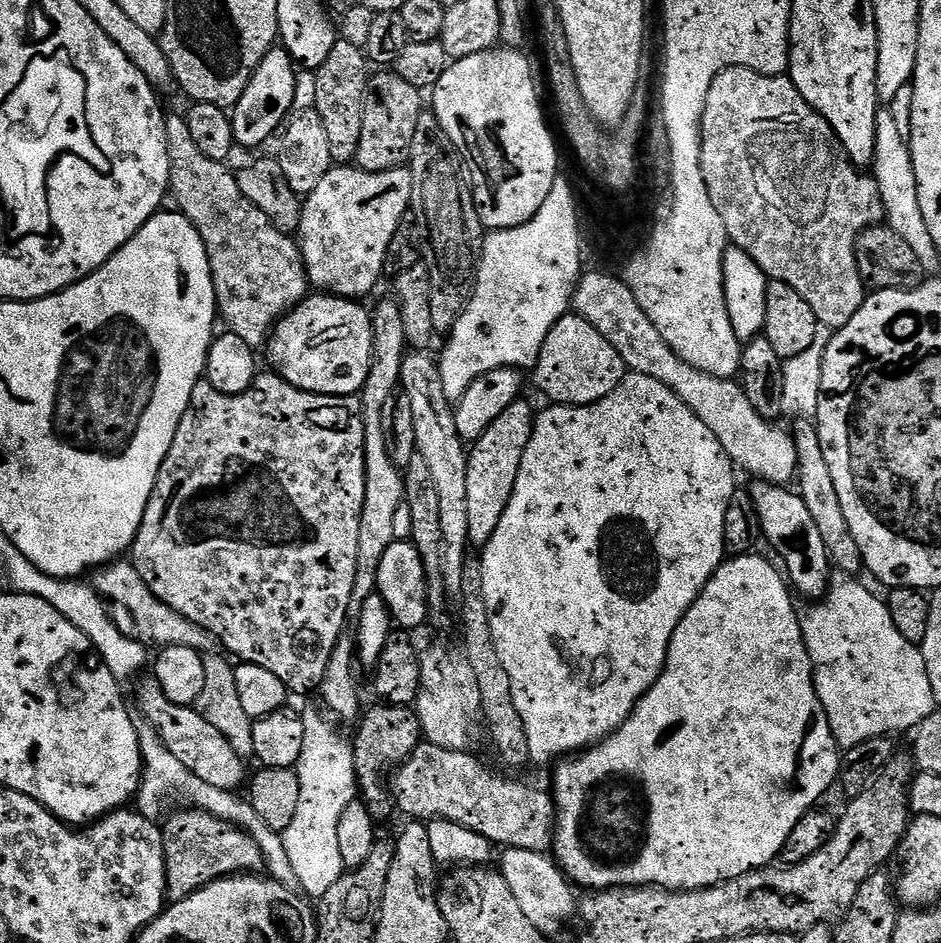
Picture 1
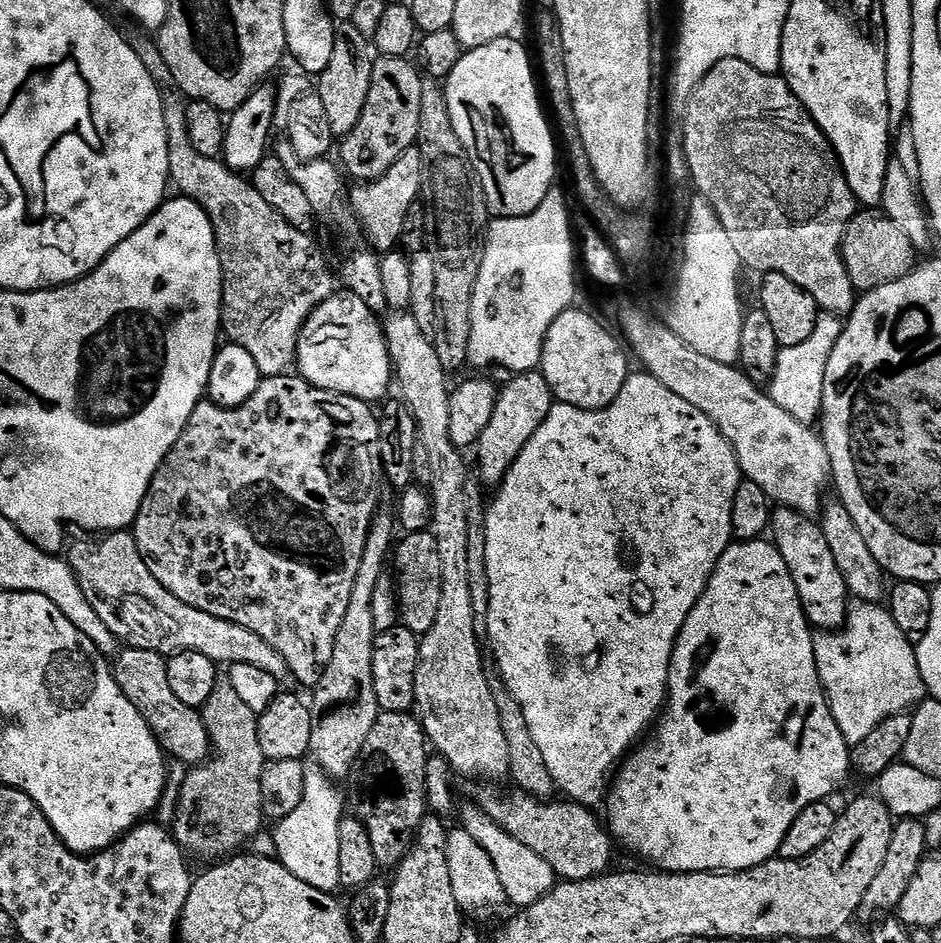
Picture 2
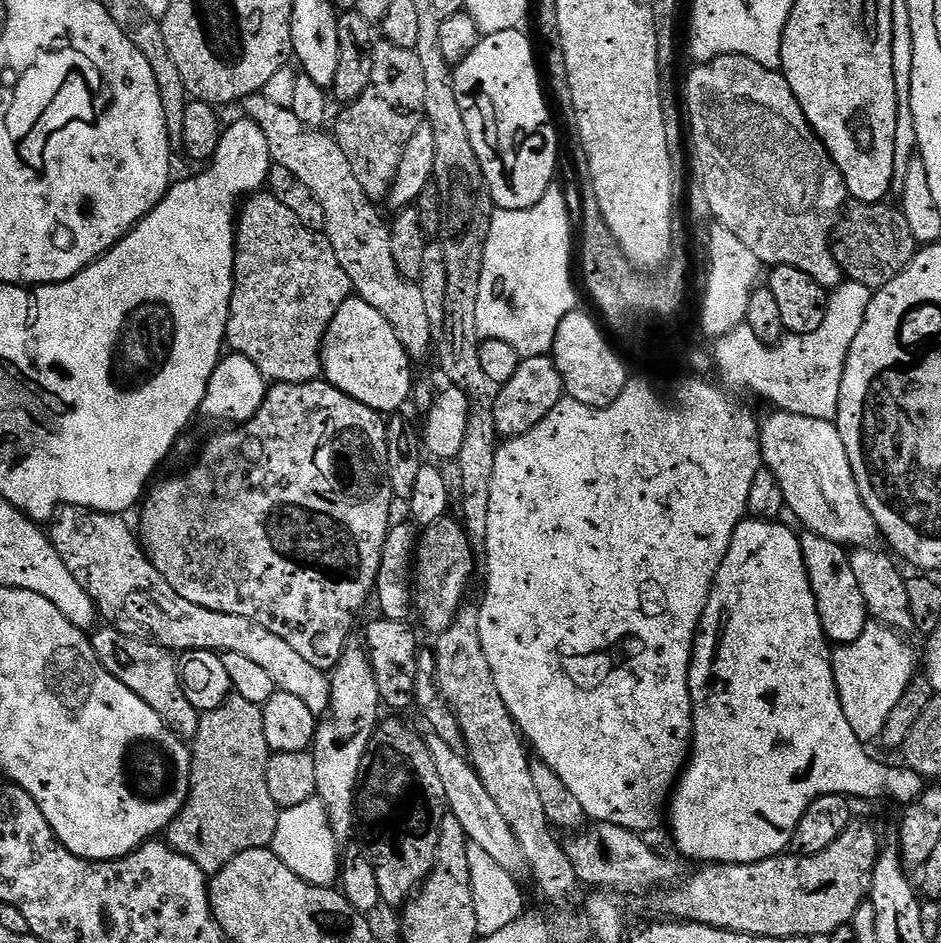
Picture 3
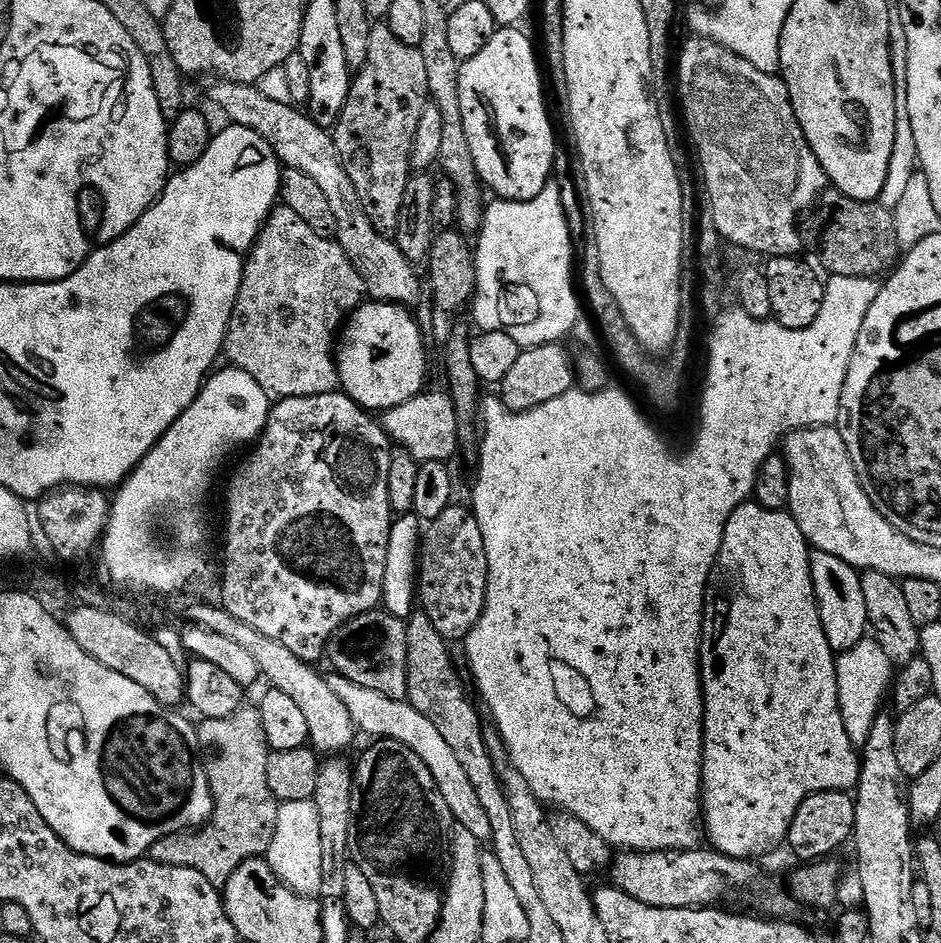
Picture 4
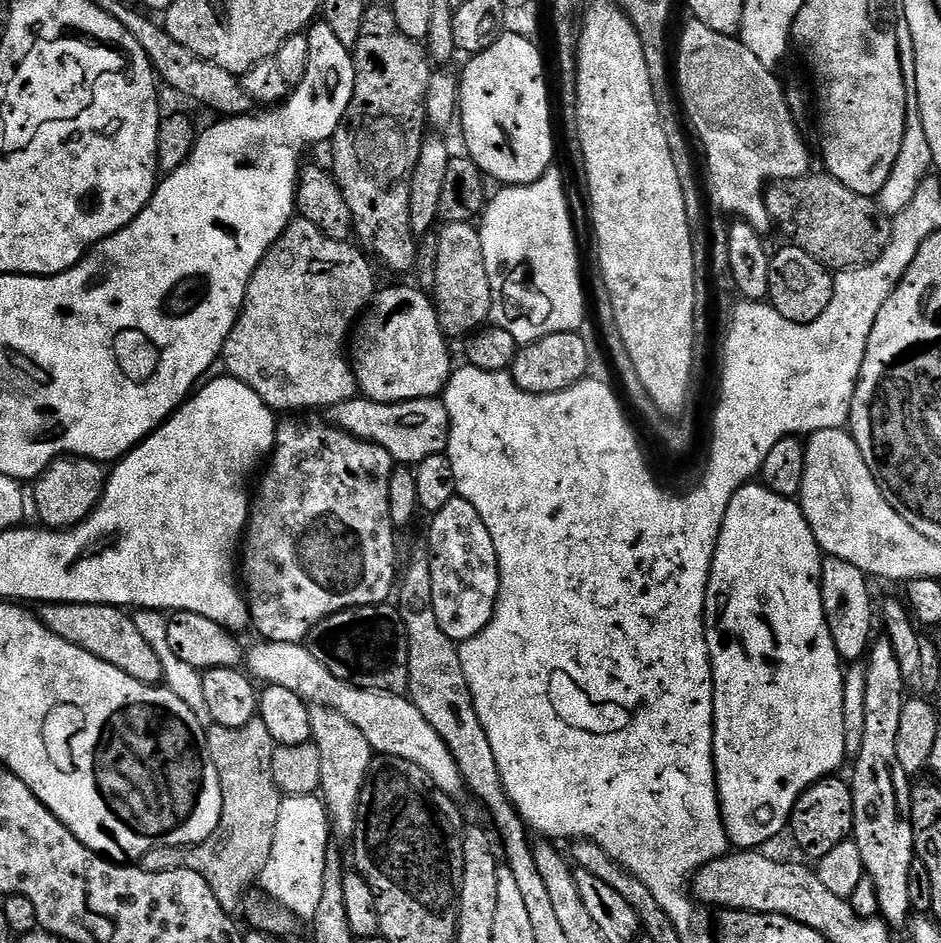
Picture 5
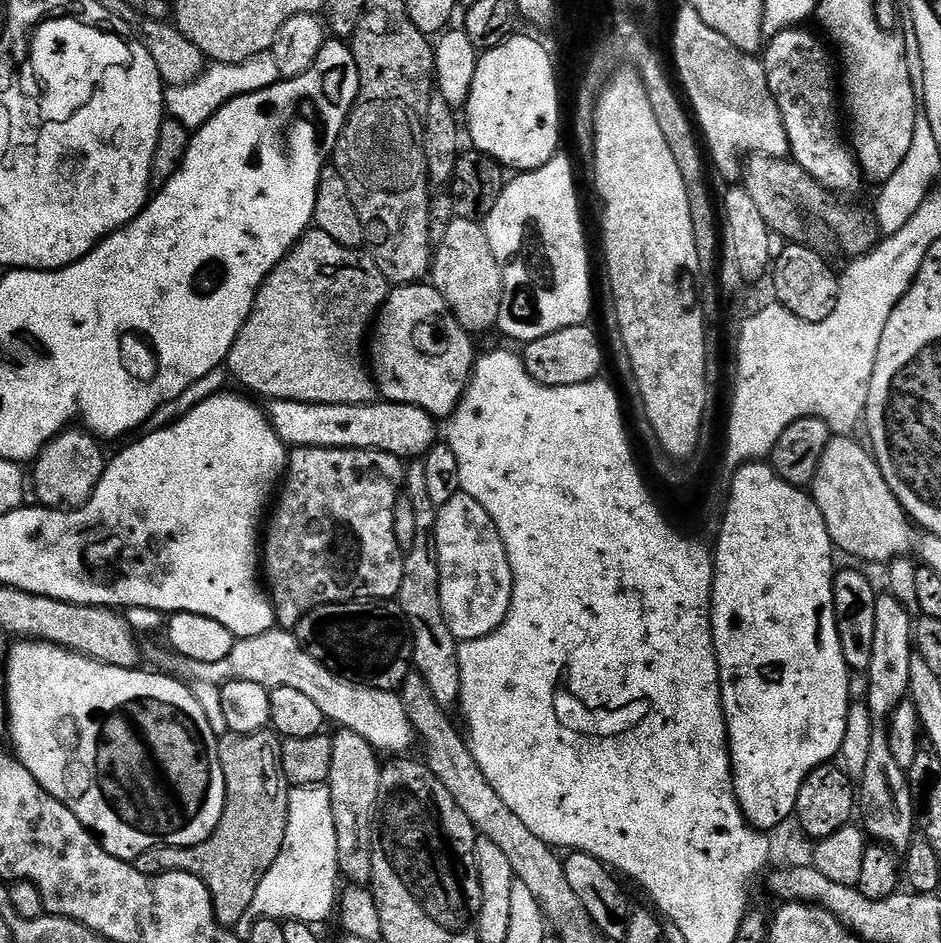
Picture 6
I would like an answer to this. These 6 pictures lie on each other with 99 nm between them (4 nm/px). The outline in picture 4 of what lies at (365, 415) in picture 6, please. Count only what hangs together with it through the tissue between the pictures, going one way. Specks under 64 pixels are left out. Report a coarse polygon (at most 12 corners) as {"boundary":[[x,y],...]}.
{"boundary":[[425,390],[383,413],[389,440],[421,465],[462,443],[447,391]]}

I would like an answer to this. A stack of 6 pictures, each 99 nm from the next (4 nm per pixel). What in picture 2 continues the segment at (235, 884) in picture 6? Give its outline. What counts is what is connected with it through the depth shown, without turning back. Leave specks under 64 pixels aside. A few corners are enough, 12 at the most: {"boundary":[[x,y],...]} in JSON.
{"boundary":[[226,678],[170,828],[228,858],[265,827],[258,713]]}

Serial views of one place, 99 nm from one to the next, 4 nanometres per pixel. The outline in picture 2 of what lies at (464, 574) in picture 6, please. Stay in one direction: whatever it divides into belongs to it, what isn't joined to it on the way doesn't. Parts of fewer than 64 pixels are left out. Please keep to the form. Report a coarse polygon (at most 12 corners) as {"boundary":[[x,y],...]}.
{"boundary":[[430,530],[394,548],[400,624],[422,638],[442,603]]}

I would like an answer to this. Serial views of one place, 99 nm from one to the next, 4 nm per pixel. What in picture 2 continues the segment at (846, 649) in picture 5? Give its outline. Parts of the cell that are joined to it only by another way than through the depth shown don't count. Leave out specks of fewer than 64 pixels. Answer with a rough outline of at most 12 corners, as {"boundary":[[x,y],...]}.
{"boundary":[[773,511],[771,535],[816,630],[848,619],[848,587],[819,523]]}

